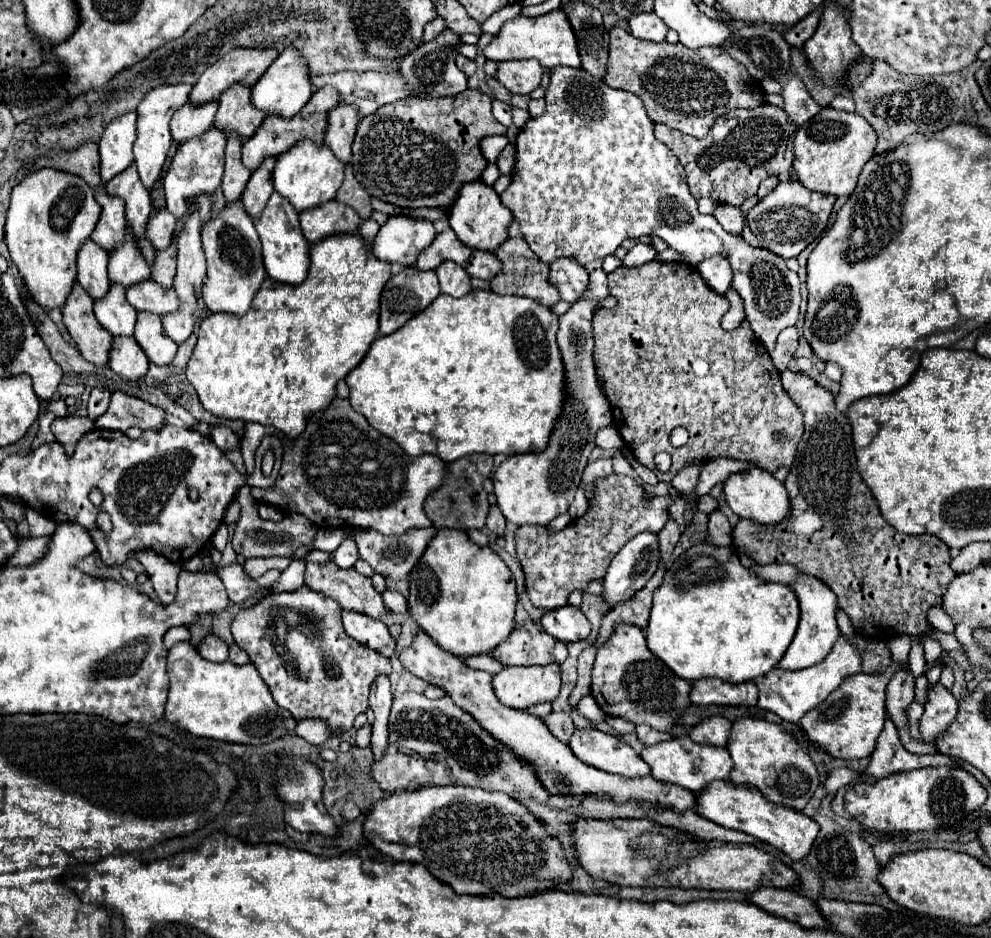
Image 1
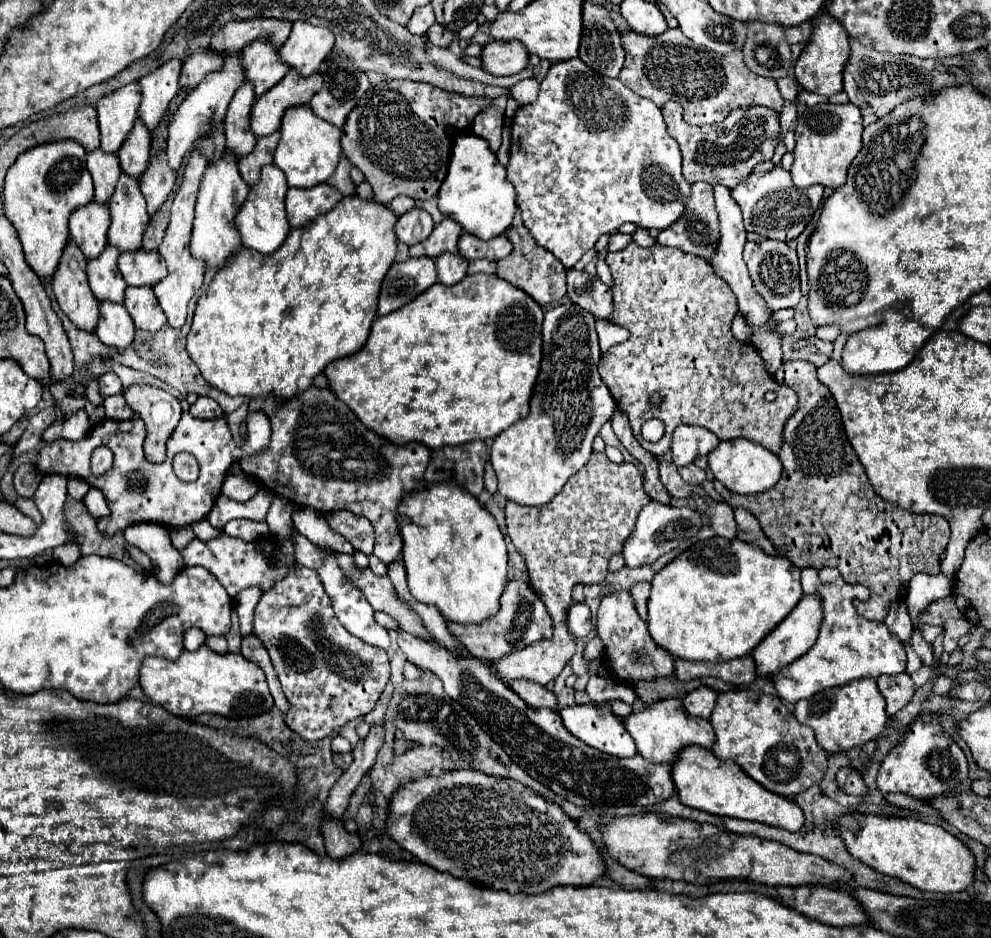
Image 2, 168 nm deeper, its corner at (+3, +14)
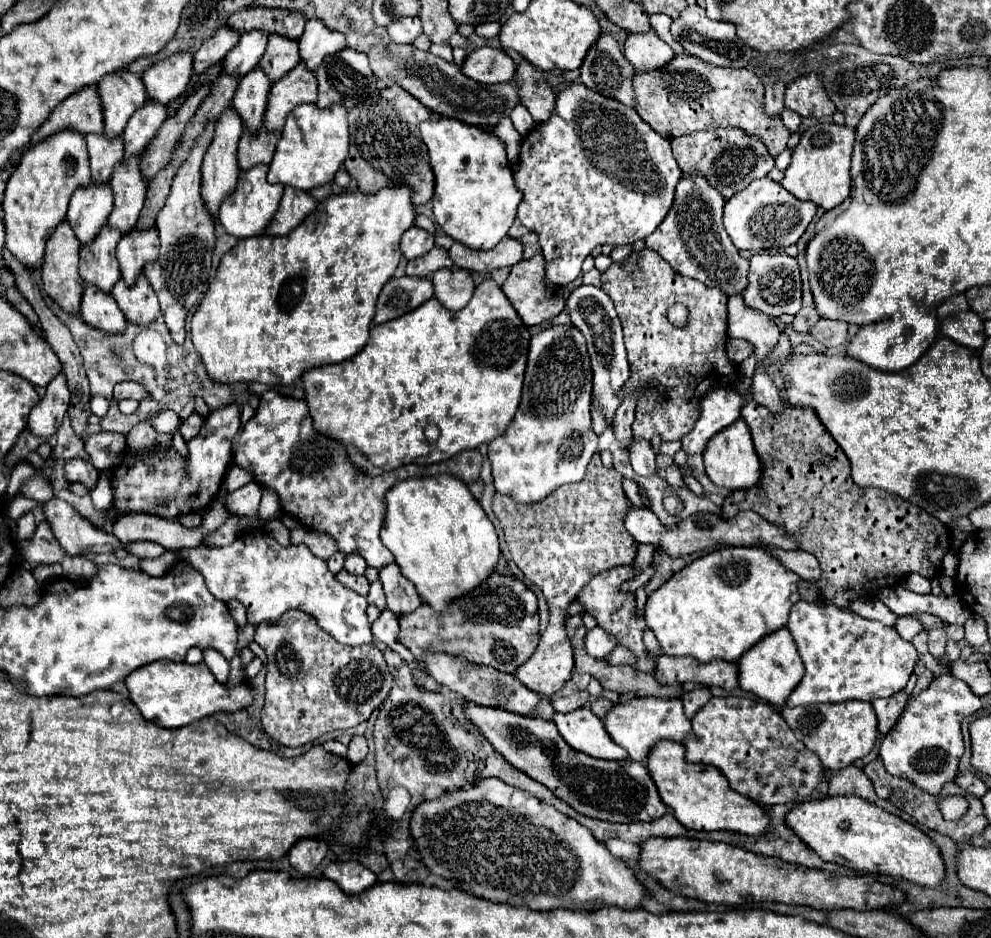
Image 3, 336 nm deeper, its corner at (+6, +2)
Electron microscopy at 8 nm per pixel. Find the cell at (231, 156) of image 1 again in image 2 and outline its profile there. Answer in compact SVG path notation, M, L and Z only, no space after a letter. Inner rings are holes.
M244 82L226 112L224 118L224 128L226 128L226 146L234 156L242 156L248 154L250 150L254 150L256 146L256 136L250 130L250 110L256 102L254 98L254 86L250 82Z

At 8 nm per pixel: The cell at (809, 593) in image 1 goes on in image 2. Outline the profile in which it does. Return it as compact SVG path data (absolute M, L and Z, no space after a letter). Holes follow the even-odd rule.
M802 596L802 600L796 604L796 608L770 632L770 636L764 638L762 644L758 644L752 652L752 658L756 662L756 676L772 676L780 672L784 666L790 666L796 662L810 646L814 644L814 638L818 636L818 626L822 624L822 608L818 598Z

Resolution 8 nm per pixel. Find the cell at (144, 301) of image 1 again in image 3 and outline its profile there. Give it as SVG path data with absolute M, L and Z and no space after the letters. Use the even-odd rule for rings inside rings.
M133 228L127 236L123 236L117 244L117 262L121 268L121 278L127 286L133 286L143 274L147 262L155 262L159 256L159 238L157 230L151 228L147 232L139 232Z

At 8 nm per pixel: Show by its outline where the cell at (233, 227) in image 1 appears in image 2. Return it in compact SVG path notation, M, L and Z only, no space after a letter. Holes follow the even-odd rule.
M224 150L222 158L212 160L204 170L198 200L196 200L196 218L194 218L194 230L192 230L192 242L190 242L192 254L202 258L208 266L216 270L224 266L226 258L230 258L234 252L242 248L242 240L236 230L234 218L242 202L246 200L246 194L248 194L248 184L242 180L238 172L236 158L234 154Z

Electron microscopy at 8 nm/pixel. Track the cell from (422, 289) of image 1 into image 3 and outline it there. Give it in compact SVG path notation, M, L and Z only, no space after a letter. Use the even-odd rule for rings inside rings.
M411 276L391 278L379 294L377 314L373 322L383 324L389 320L395 320L415 310L417 306L427 302L431 296L433 296L433 290L431 290L429 278L411 278Z

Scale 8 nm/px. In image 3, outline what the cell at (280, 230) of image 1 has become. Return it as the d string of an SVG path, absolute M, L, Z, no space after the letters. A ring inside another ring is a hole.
M259 164L259 166L251 168L251 170L247 170L245 174L241 172L235 194L225 198L225 202L221 204L219 224L223 226L223 230L227 234L231 234L237 240L263 236L265 230L267 230L267 224L271 224L271 220L273 220L273 216L277 212L277 206L279 206L281 194L283 194L283 186L269 184L267 182L267 170L269 170L267 164Z

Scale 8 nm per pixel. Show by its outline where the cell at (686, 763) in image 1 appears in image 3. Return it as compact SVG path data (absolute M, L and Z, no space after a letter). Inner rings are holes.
M631 698L627 704L617 704L605 718L603 724L611 738L629 752L629 758L635 762L647 762L651 746L661 740L685 742L691 732L691 720L685 718L681 700L661 700L661 698Z

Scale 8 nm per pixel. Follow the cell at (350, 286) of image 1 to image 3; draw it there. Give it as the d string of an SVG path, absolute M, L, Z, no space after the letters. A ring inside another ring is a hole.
M405 186L385 188L385 190L379 190L373 196L361 194L359 190L351 190L351 192L343 192L343 194L333 194L333 198L329 196L327 200L319 202L317 214L309 216L307 222L297 226L287 236L259 236L259 238L239 240L237 246L233 246L221 258L221 264L215 272L215 278L211 280L209 290L205 292L197 312L193 314L193 320L191 320L191 340L193 340L193 346L195 346L199 358L205 366L209 378L215 384L227 384L227 386L233 386L237 382L241 382L241 384L259 382L259 384L269 384L269 386L291 386L297 380L301 380L303 372L307 372L307 370L327 366L327 364L339 364L339 362L351 360L355 354L359 354L369 340L369 330L371 330L371 322L373 322L373 316L375 316L377 296L379 296L383 284L393 276L393 272L399 264L399 258L401 258L399 238L407 228L413 226L413 220L415 220L415 210L409 202L409 190Z

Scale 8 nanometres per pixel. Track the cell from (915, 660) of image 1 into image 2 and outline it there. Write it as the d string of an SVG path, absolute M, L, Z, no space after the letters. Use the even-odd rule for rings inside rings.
M914 574L908 584L908 612L910 616L918 616L932 600L946 598L952 594L953 581L946 574Z

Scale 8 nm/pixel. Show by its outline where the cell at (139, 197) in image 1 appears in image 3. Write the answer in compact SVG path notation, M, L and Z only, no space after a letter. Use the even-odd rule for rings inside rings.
M149 100L141 110L137 110L131 116L131 122L127 122L127 130L123 132L123 144L125 144L123 162L143 156L143 150L149 146L151 138L165 122L165 118L167 118L167 108Z

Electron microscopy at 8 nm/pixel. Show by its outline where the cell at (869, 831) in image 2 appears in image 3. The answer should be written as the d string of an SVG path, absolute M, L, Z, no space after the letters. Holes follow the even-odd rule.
M827 796L815 802L803 802L787 814L787 824L827 862L869 874L899 876L923 888L935 888L939 882L945 882L945 866L939 846L913 824L865 802L863 798Z

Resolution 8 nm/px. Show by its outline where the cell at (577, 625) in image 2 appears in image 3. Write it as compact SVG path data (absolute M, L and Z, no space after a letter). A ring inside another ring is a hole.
M595 626L593 630L587 630L587 634L585 634L585 648L587 648L589 656L605 658L615 646L617 646L615 636L609 634L609 632L605 632L599 626Z

